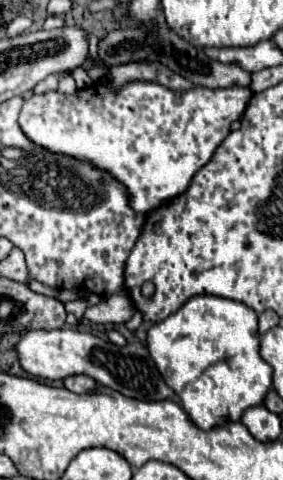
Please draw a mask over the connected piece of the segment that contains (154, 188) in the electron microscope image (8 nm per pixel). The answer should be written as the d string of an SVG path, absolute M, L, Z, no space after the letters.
M128 82L122 88L114 90L108 84L96 84L84 90L76 90L74 94L62 92L44 92L34 94L24 102L18 124L24 134L38 146L60 152L66 156L74 156L78 160L88 160L96 168L104 168L120 180L130 196L132 208L136 212L148 214L156 210L160 204L174 200L184 194L196 172L212 160L216 148L230 134L232 122L240 120L248 100L252 96L250 88L190 88L184 92L170 90L156 82Z

